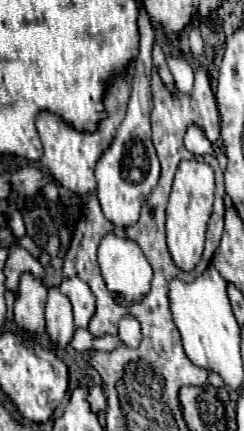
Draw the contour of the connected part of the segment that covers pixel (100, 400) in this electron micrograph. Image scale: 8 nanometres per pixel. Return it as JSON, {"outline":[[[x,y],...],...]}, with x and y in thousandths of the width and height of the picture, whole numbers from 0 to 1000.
{"outline":[[[385,893],[369,903],[361,930],[369,930],[369,944],[385,954],[426,954],[434,949],[434,907],[426,907],[426,898],[418,893]]]}

